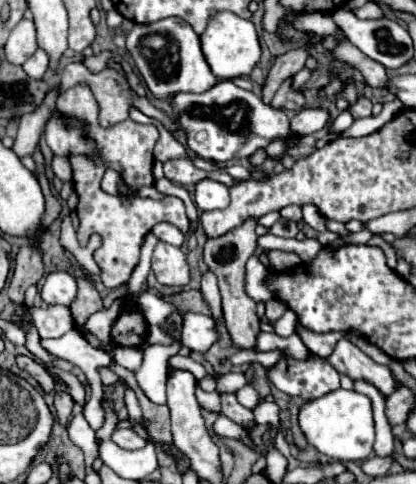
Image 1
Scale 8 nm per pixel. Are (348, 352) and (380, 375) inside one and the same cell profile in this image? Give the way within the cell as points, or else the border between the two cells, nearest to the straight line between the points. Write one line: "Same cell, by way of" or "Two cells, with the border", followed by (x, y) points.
Same cell, by way of (359, 366)

